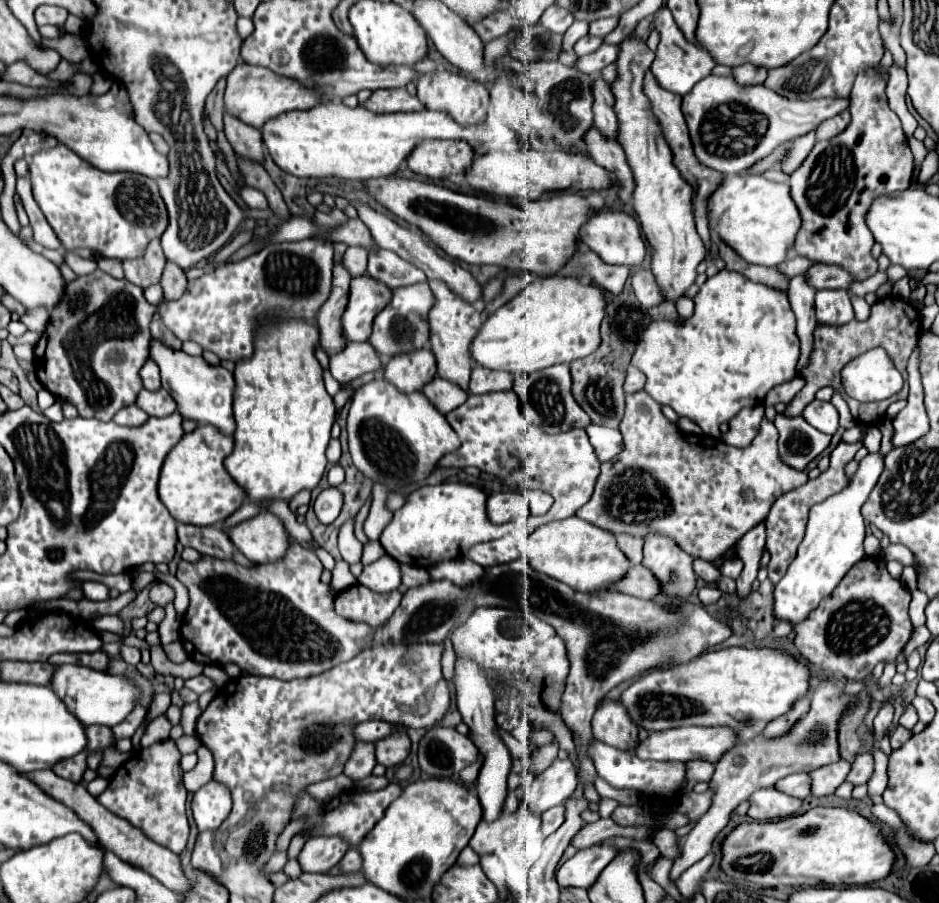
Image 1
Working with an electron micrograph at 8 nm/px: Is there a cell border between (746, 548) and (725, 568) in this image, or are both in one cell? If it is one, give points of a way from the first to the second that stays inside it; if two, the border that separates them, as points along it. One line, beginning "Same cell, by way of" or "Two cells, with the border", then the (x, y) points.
Two cells, with the border (735, 555), (738, 556), (738, 558), (743, 562), (743, 570), (741, 571), (741, 576), (736, 581)

